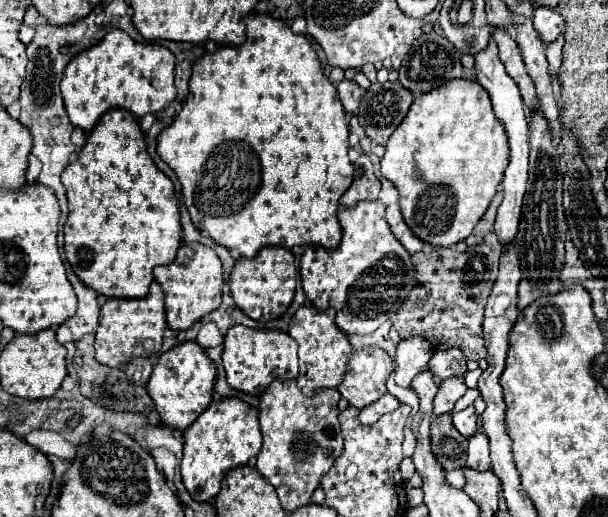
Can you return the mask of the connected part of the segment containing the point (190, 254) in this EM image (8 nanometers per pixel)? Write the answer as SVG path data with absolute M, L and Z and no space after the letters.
M199 242L181 244L177 258L169 266L157 266L153 274L165 294L165 314L167 326L171 330L189 330L195 322L217 310L221 304L223 268L221 260L209 246L203 246Z

